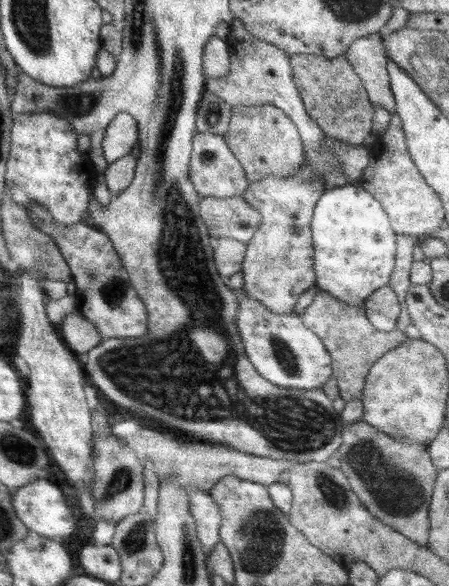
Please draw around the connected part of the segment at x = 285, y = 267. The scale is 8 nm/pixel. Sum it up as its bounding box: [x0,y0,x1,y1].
[241,156,328,313]

